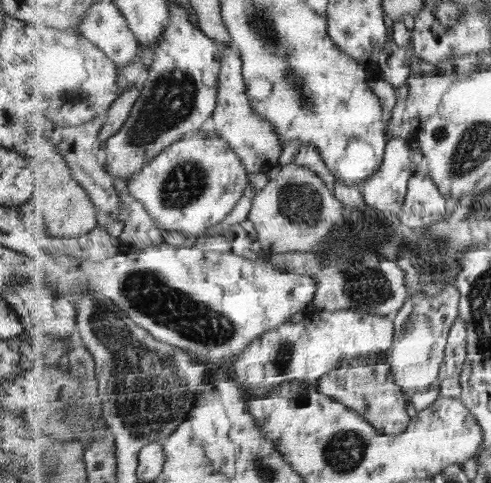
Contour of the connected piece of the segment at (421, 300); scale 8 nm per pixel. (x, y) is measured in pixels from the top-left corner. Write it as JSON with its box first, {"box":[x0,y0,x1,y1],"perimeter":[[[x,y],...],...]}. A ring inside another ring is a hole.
{"box":[383,282,460,399],"perimeter":[[[451,282],[435,298],[429,298],[424,292],[418,292],[417,296],[410,294],[407,302],[397,312],[393,344],[383,356],[389,360],[396,384],[403,388],[408,399],[427,394],[431,384],[438,380],[449,330],[459,319],[460,298],[460,289]]]}

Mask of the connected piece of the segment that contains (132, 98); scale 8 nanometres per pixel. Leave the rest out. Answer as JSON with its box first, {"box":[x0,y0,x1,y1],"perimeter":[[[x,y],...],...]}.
{"box":[98,84,141,147],"perimeter":[[[141,84],[140,86],[133,85],[131,89],[127,89],[113,104],[109,112],[105,115],[101,134],[99,134],[98,147],[103,146],[107,139],[119,132],[121,127],[127,122],[136,100],[141,98]]]}

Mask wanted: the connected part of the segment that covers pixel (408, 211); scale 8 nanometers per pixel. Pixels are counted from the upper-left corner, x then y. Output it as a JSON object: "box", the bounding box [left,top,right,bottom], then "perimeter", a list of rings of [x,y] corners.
{"box":[397,169,457,229],"perimeter":[[[425,169],[413,171],[402,212],[397,218],[412,229],[429,227],[435,221],[445,221],[454,213],[457,202],[447,199],[433,177]]]}

